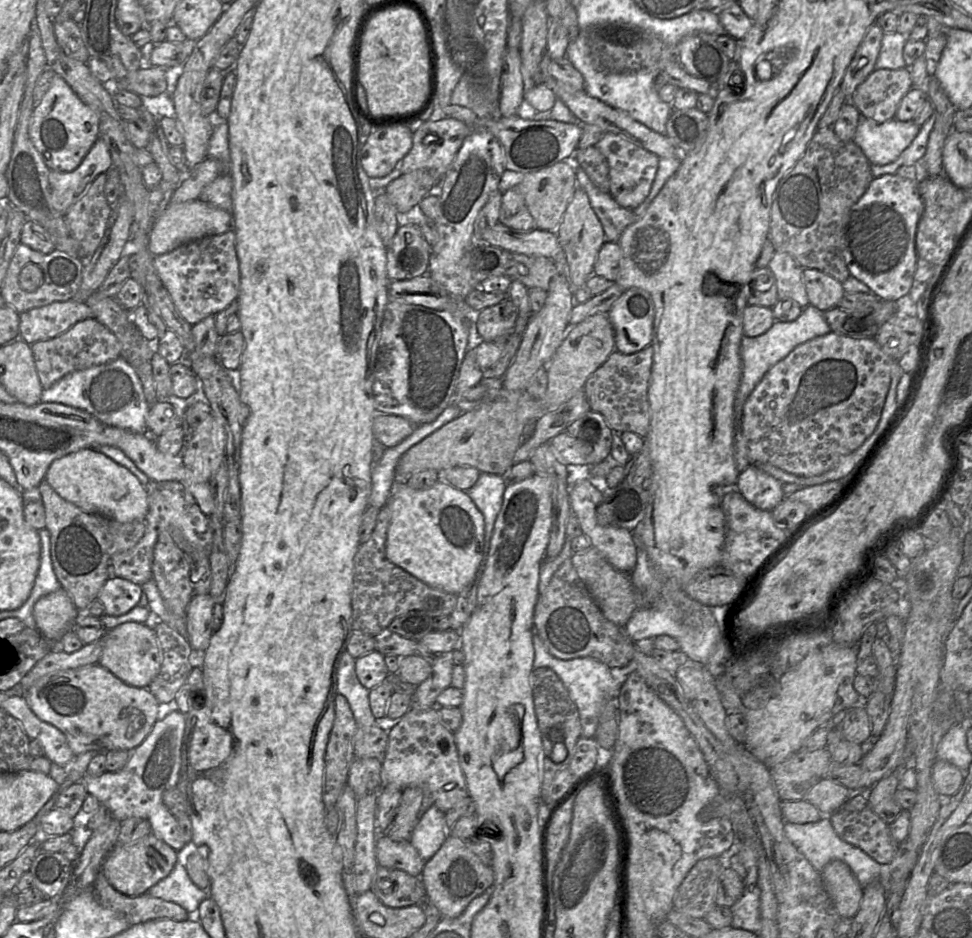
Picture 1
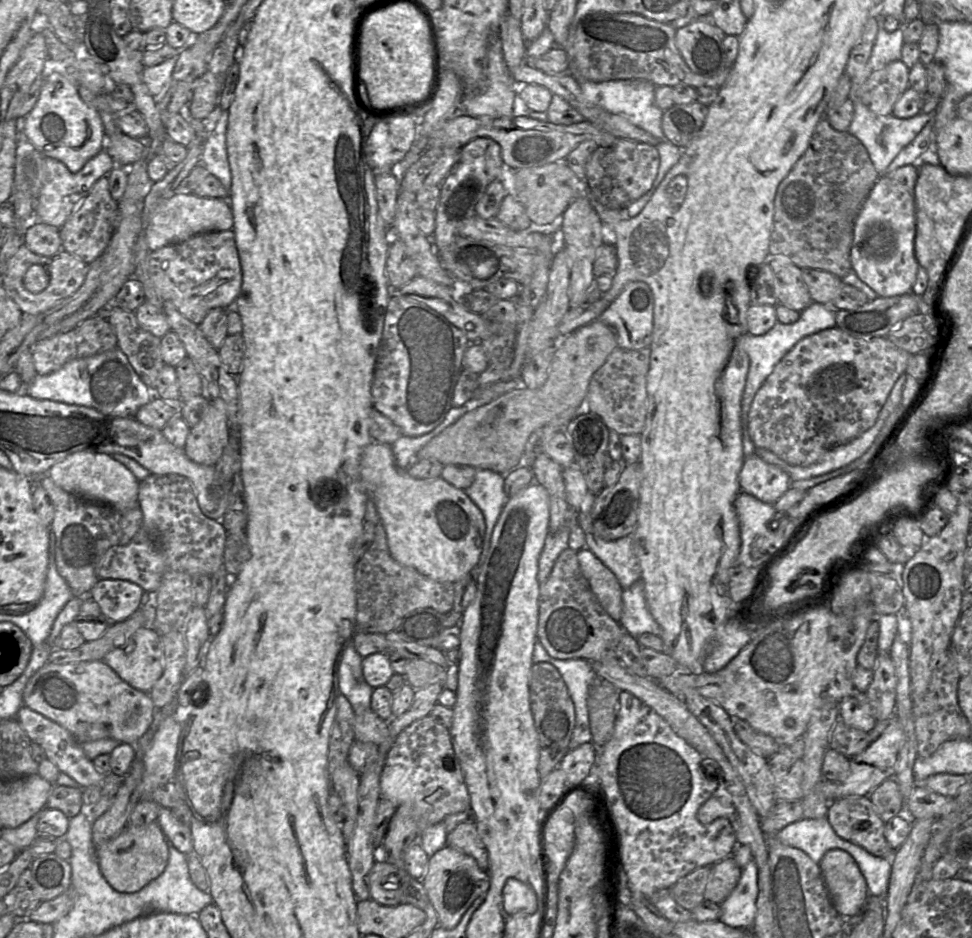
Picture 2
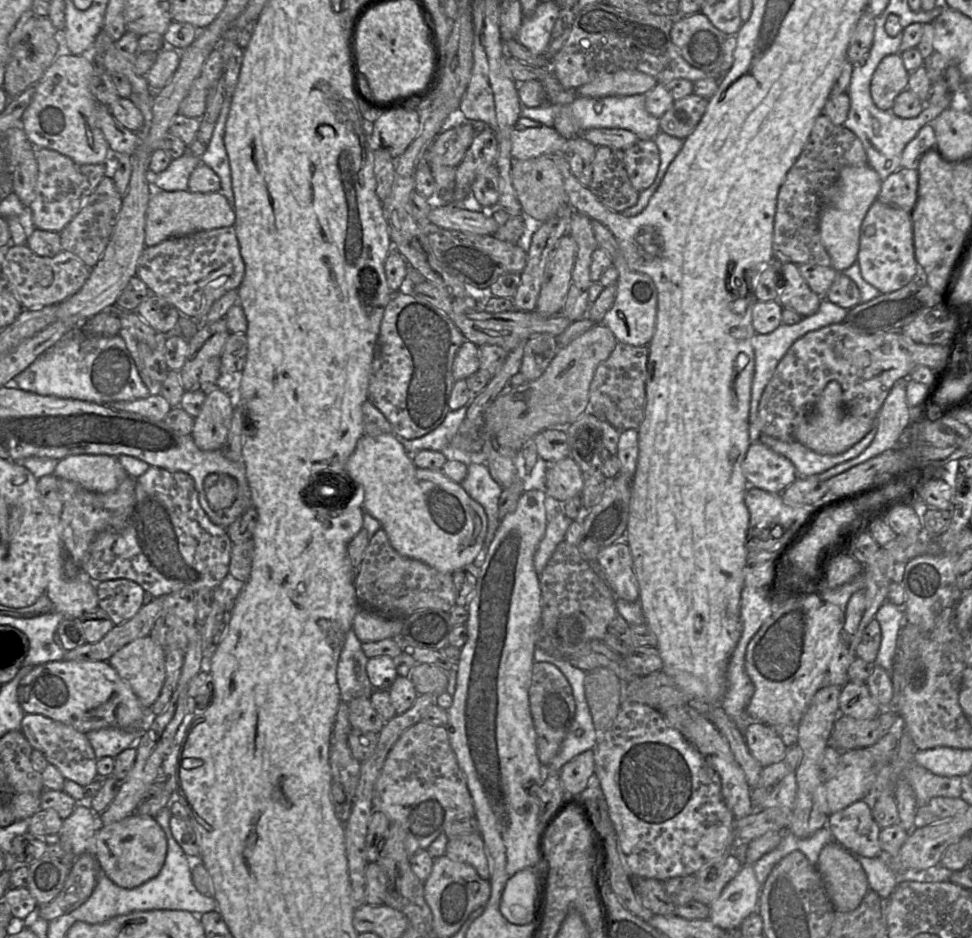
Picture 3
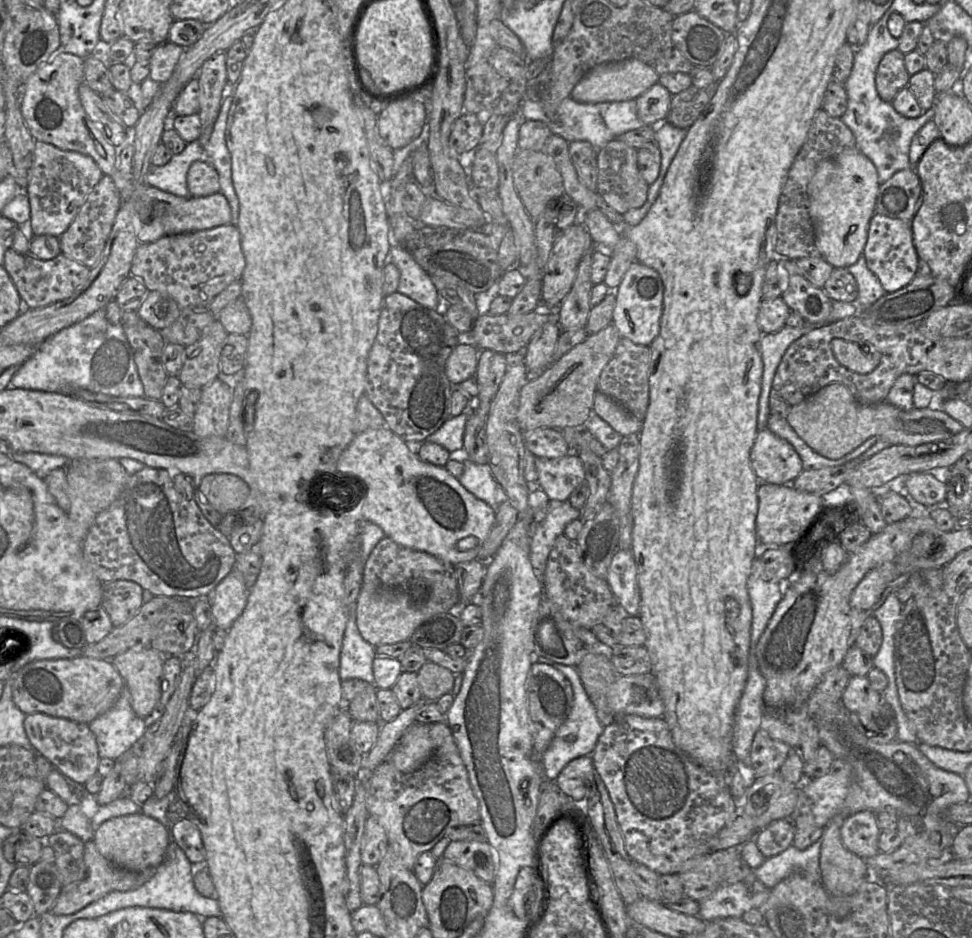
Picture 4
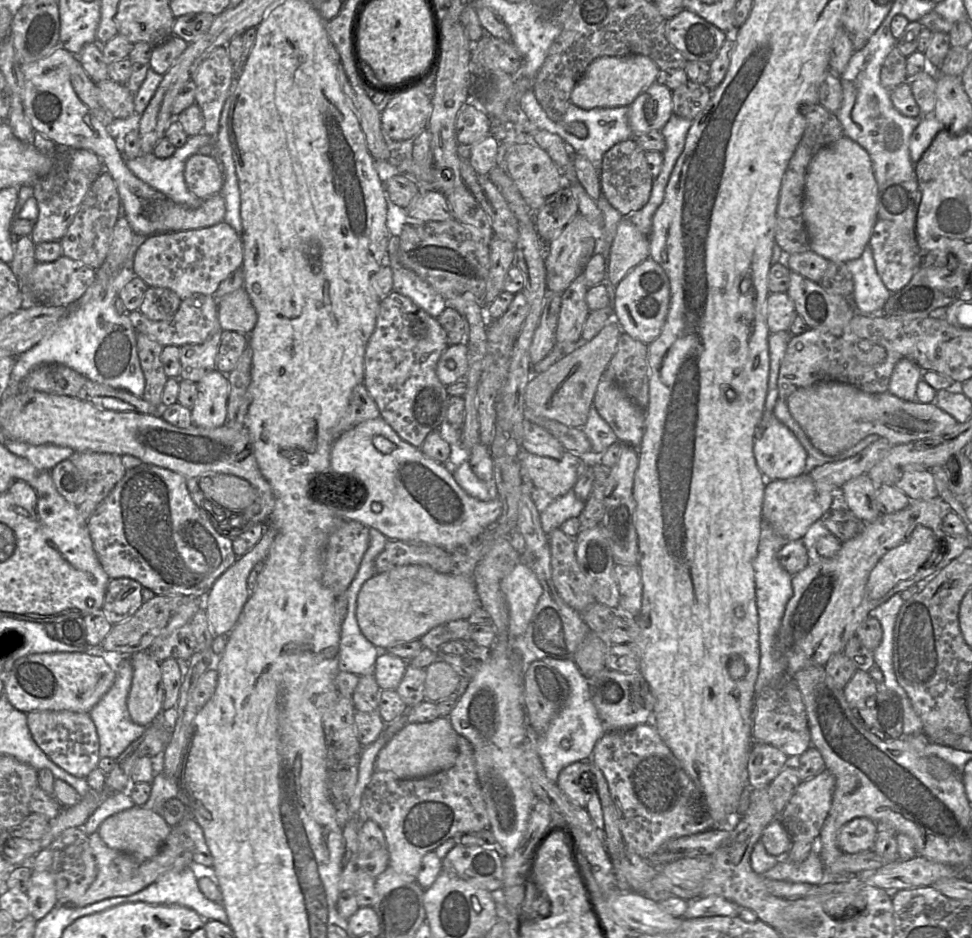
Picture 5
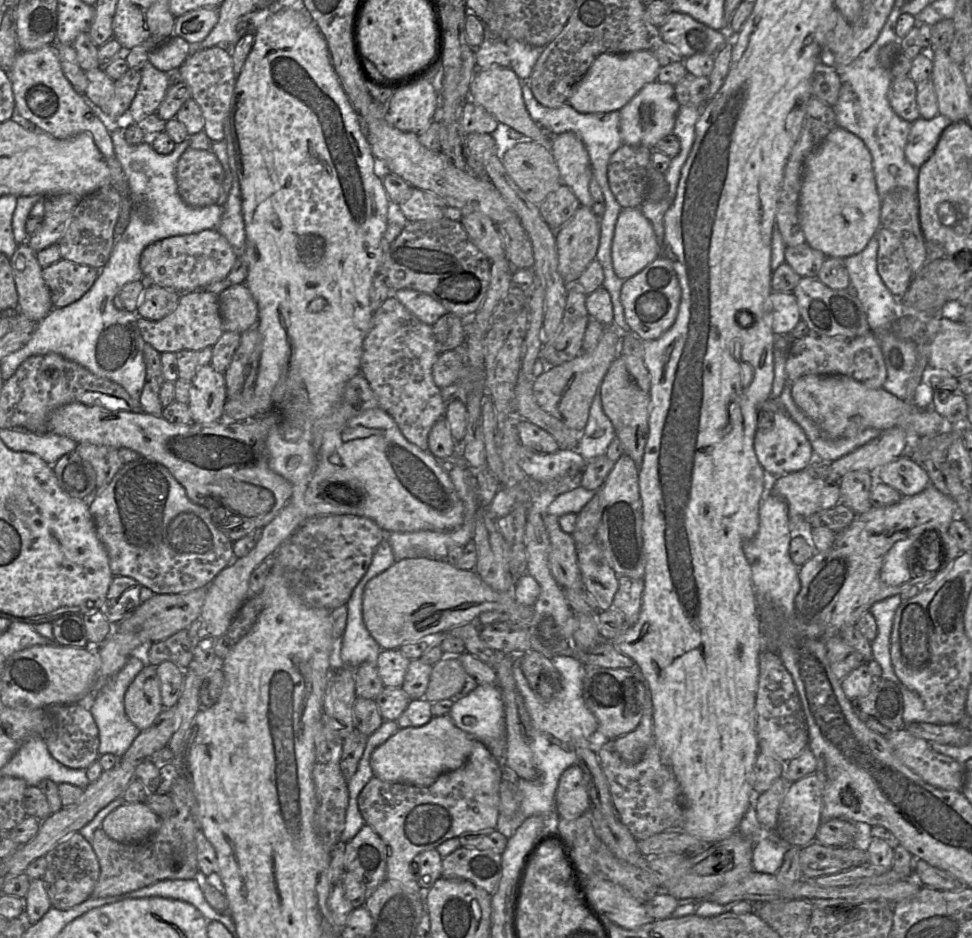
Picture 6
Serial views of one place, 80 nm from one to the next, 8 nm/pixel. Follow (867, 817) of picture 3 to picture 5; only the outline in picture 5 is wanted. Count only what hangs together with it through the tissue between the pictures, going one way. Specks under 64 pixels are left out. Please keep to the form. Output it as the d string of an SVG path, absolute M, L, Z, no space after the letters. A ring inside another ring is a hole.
M866 817L845 823L837 834L837 845L843 853L872 850L878 831L876 822Z

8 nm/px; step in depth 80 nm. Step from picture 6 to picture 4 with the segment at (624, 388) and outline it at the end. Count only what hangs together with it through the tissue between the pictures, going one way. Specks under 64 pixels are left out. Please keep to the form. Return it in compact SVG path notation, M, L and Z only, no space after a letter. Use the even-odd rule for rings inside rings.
M600 391L595 392L593 412L606 421L622 437L639 434L643 421L638 420Z

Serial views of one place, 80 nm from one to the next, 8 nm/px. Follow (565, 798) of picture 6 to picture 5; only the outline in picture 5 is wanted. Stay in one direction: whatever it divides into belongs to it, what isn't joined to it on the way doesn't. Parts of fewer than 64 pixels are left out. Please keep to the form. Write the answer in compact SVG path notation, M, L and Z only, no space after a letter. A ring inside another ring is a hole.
M578 761L562 769L557 786L566 796L581 807L586 807L595 786L595 777L589 761Z

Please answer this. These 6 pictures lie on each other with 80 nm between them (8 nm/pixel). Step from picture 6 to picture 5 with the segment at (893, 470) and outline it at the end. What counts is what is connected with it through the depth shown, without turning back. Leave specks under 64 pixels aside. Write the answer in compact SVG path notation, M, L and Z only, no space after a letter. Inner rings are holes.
M906 466L894 486L904 492L910 500L931 500L938 498L934 477L923 466Z

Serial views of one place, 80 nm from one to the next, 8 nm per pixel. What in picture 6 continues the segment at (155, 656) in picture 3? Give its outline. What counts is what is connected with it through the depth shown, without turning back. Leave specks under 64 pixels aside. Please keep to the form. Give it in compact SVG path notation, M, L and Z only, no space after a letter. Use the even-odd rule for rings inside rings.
M146 664L124 697L126 715L141 731L149 728L164 710L156 667Z

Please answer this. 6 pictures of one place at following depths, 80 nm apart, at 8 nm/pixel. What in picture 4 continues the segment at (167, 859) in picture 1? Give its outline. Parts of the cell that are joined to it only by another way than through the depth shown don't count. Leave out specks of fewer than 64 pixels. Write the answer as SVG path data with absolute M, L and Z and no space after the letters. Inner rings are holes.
M142 812L112 818L95 829L98 851L113 865L128 871L156 870L164 861L170 842L167 828Z

